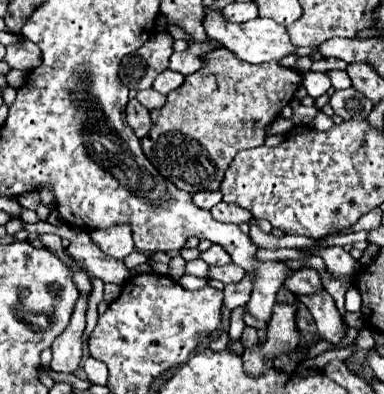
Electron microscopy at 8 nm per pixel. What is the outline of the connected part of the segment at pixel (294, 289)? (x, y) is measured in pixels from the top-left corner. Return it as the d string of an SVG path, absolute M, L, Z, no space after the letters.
M300 269L284 281L284 287L294 295L308 295L322 289L320 275L314 269Z

